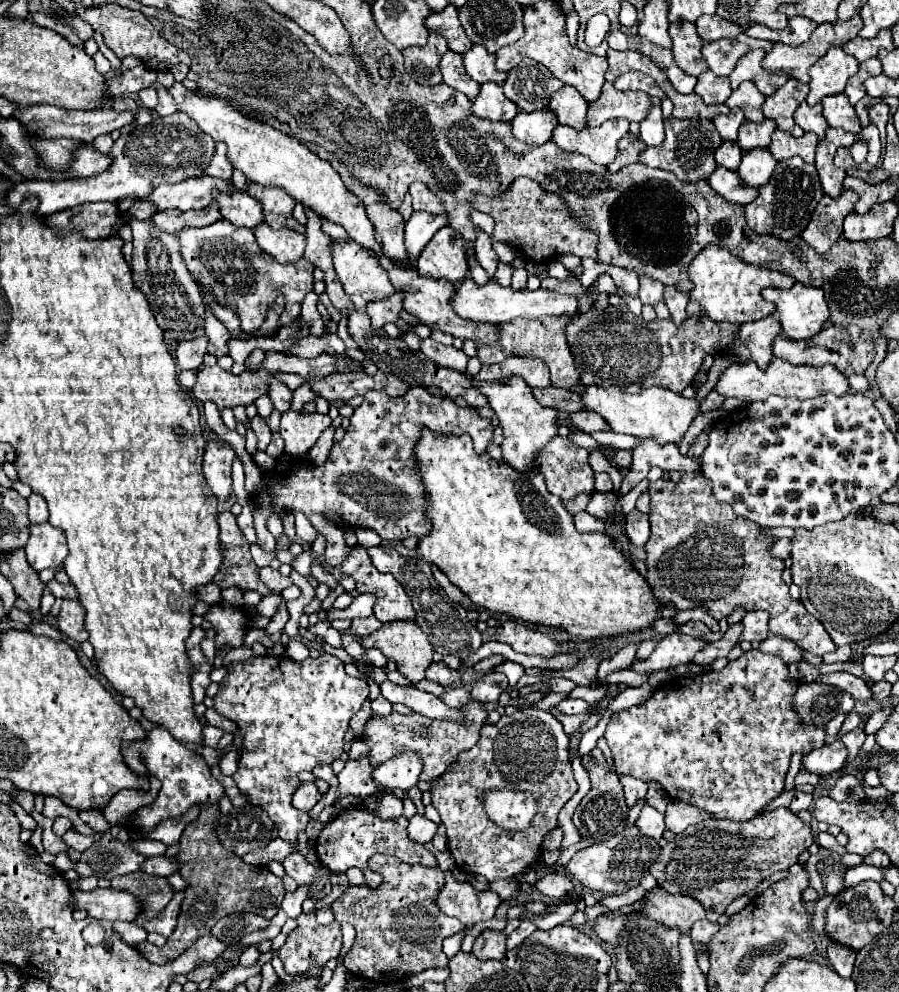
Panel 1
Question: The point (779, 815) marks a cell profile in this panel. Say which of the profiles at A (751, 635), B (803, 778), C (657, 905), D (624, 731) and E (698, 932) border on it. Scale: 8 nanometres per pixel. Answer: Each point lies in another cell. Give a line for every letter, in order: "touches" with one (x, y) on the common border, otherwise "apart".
A: apart
B: apart
C: touches (687, 895)
D: touches (735, 820)
E: touches (710, 921)

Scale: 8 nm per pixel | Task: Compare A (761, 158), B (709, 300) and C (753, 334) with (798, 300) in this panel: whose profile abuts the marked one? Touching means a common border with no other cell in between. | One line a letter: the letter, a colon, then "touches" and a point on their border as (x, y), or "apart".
A: apart
B: touches (774, 287)
C: touches (780, 322)

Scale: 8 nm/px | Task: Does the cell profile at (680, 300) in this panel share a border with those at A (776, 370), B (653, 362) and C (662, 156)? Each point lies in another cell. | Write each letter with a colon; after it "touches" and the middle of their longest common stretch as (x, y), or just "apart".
A: apart
B: touches (678, 324)
C: apart

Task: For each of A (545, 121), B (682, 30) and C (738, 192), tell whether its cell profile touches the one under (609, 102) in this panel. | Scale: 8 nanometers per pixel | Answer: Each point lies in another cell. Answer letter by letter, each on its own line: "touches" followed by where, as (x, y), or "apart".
A: apart
B: apart
C: apart

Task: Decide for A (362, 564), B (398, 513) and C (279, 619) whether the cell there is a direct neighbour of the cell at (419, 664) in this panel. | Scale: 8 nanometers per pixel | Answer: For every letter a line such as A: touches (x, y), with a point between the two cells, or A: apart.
A: touches (398, 622)
B: apart
C: apart

